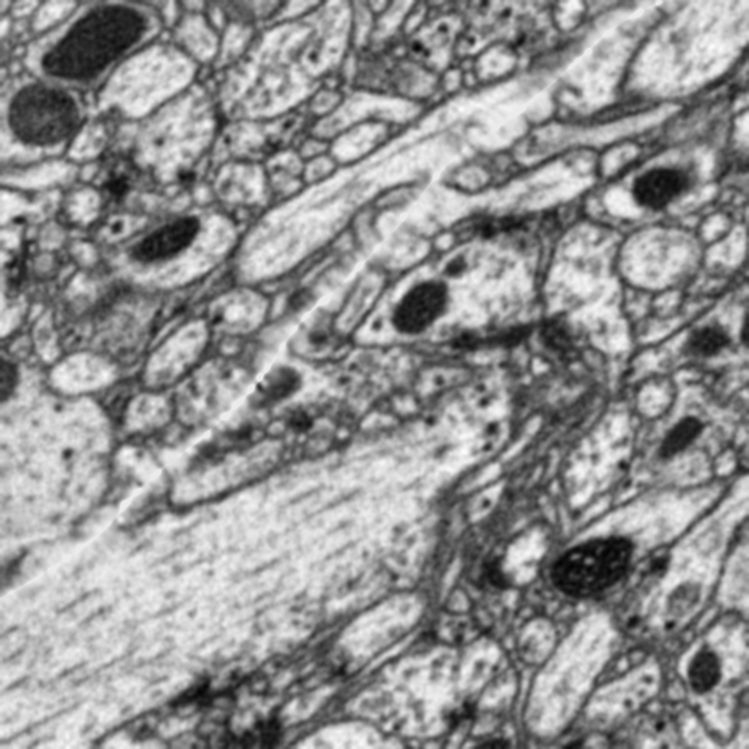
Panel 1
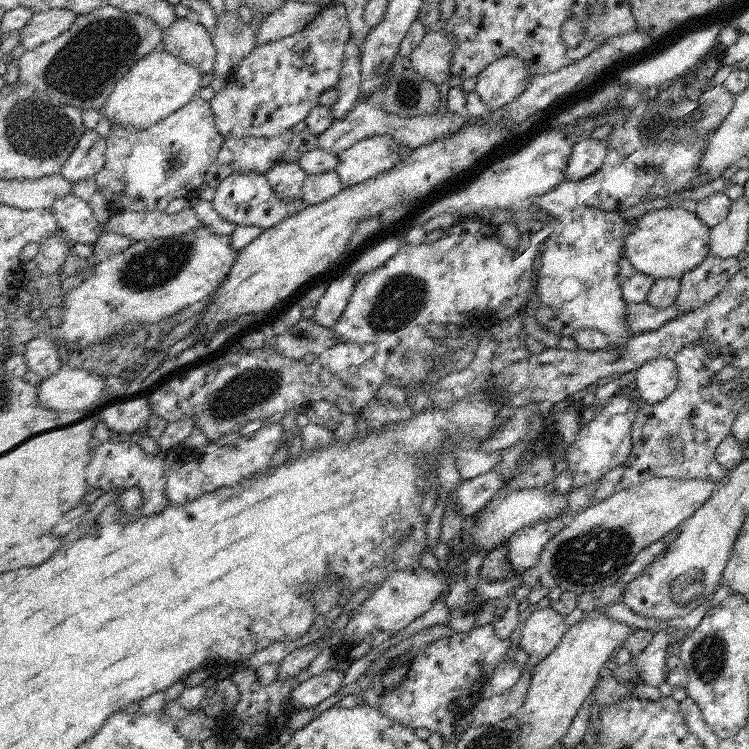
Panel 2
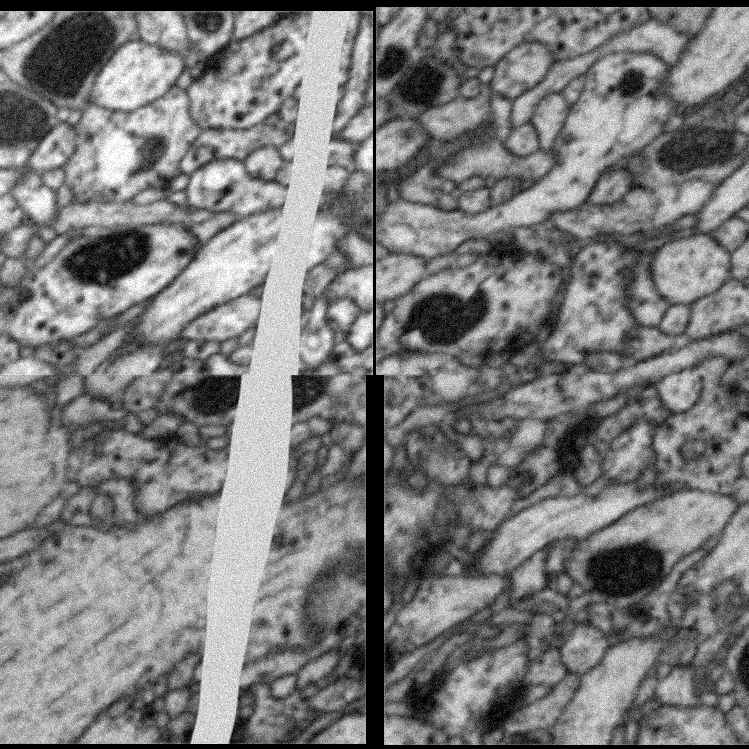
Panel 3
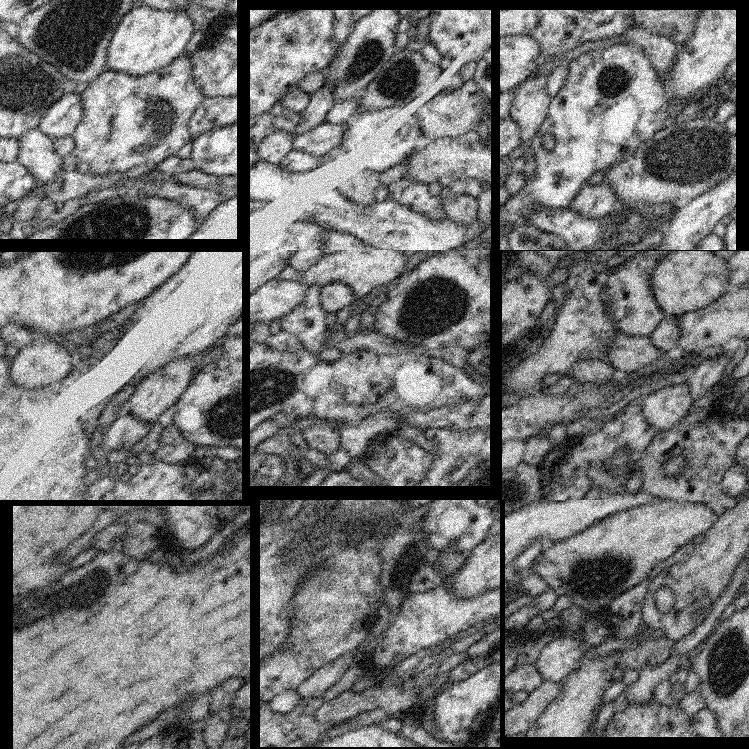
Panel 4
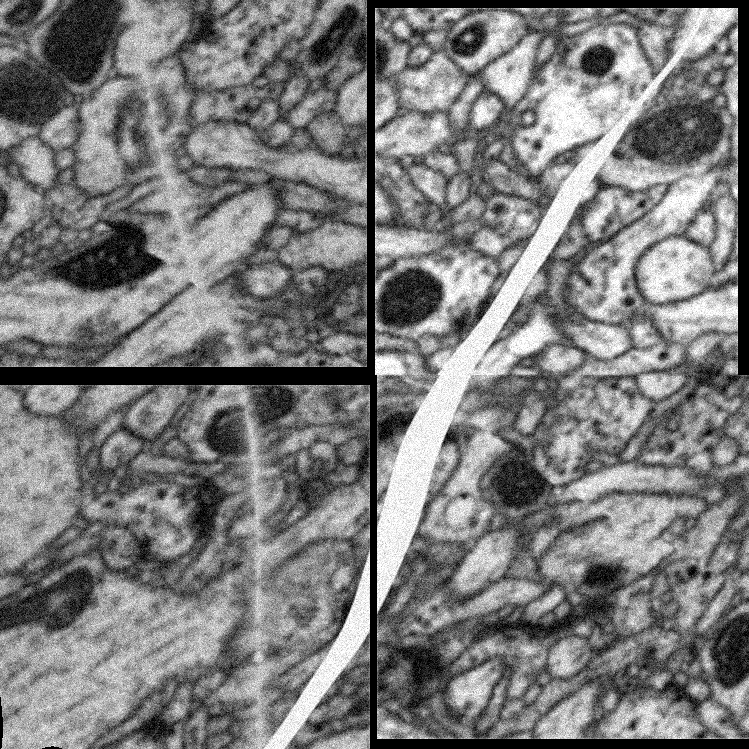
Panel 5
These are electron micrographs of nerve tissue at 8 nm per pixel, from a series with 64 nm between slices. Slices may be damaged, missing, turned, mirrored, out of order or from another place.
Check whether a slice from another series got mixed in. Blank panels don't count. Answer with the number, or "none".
none

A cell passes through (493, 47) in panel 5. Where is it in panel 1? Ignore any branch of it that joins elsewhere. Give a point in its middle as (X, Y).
(500, 61)

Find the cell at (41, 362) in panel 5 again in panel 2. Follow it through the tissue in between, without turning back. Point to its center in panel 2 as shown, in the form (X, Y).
(70, 390)

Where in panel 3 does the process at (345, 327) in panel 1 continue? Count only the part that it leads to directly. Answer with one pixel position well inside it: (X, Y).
(362, 336)

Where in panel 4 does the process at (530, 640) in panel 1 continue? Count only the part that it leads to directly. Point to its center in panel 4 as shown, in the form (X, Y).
(560, 660)

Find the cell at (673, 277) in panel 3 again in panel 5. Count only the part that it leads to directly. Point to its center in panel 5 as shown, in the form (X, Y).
(680, 267)

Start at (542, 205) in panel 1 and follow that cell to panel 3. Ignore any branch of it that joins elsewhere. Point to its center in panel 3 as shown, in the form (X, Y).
(621, 109)

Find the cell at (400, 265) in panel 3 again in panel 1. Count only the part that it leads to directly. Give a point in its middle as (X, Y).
(404, 252)

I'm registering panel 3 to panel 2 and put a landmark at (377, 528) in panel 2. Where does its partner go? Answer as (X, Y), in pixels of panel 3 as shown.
(409, 541)

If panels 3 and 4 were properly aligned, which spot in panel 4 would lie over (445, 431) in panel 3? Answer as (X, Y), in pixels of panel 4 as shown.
(408, 434)

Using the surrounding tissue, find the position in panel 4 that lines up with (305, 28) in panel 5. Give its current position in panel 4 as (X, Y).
(324, 60)

